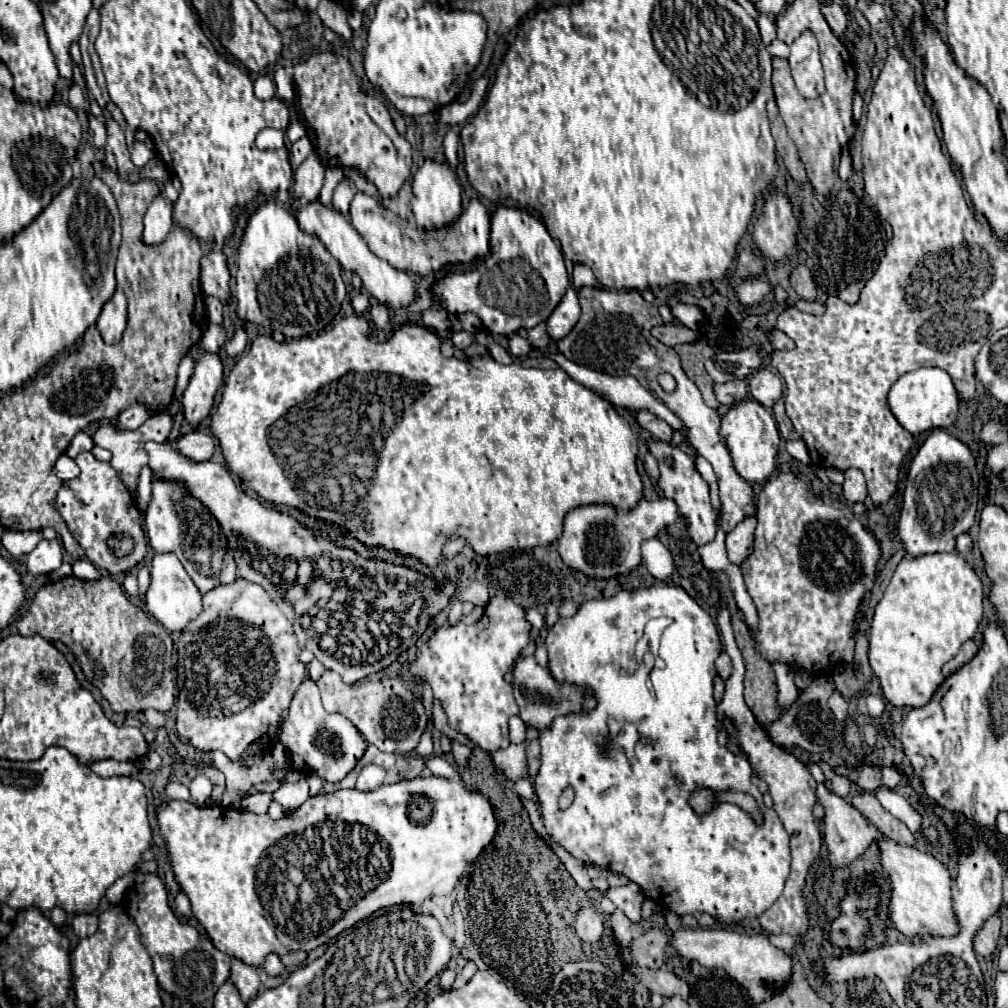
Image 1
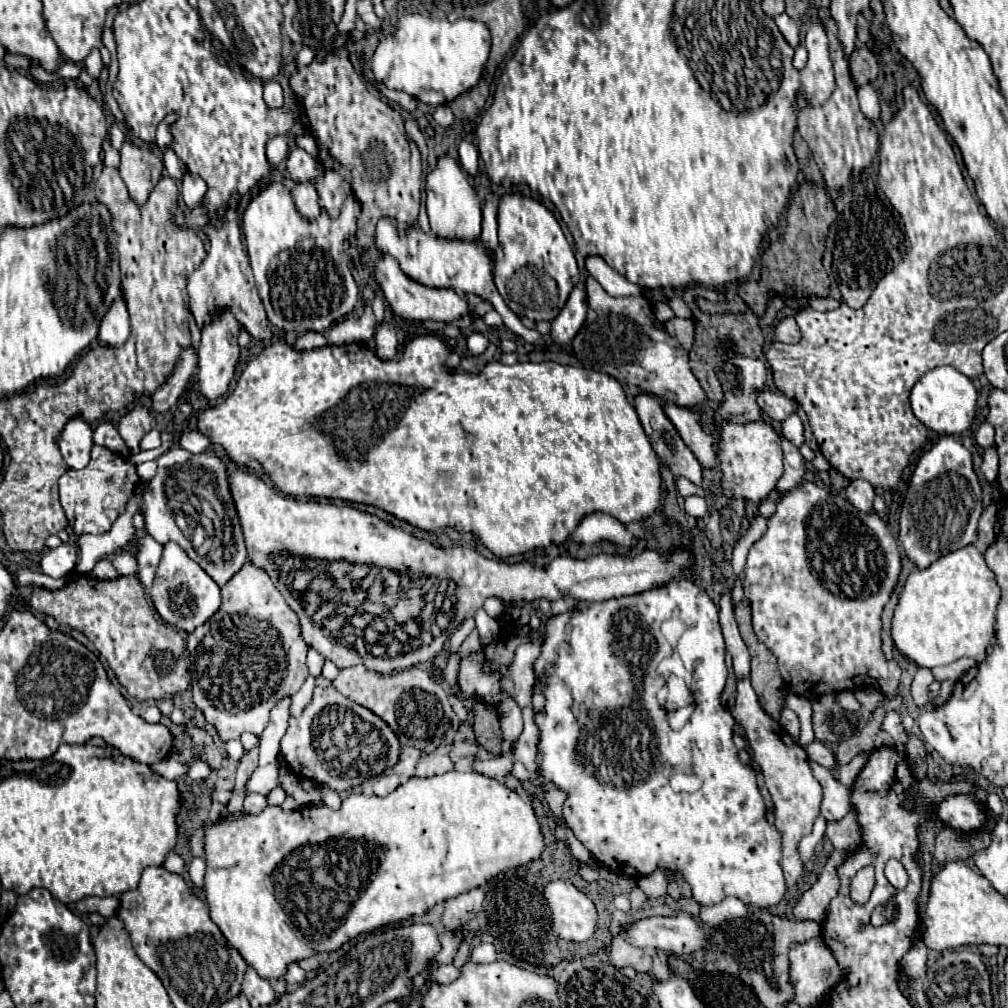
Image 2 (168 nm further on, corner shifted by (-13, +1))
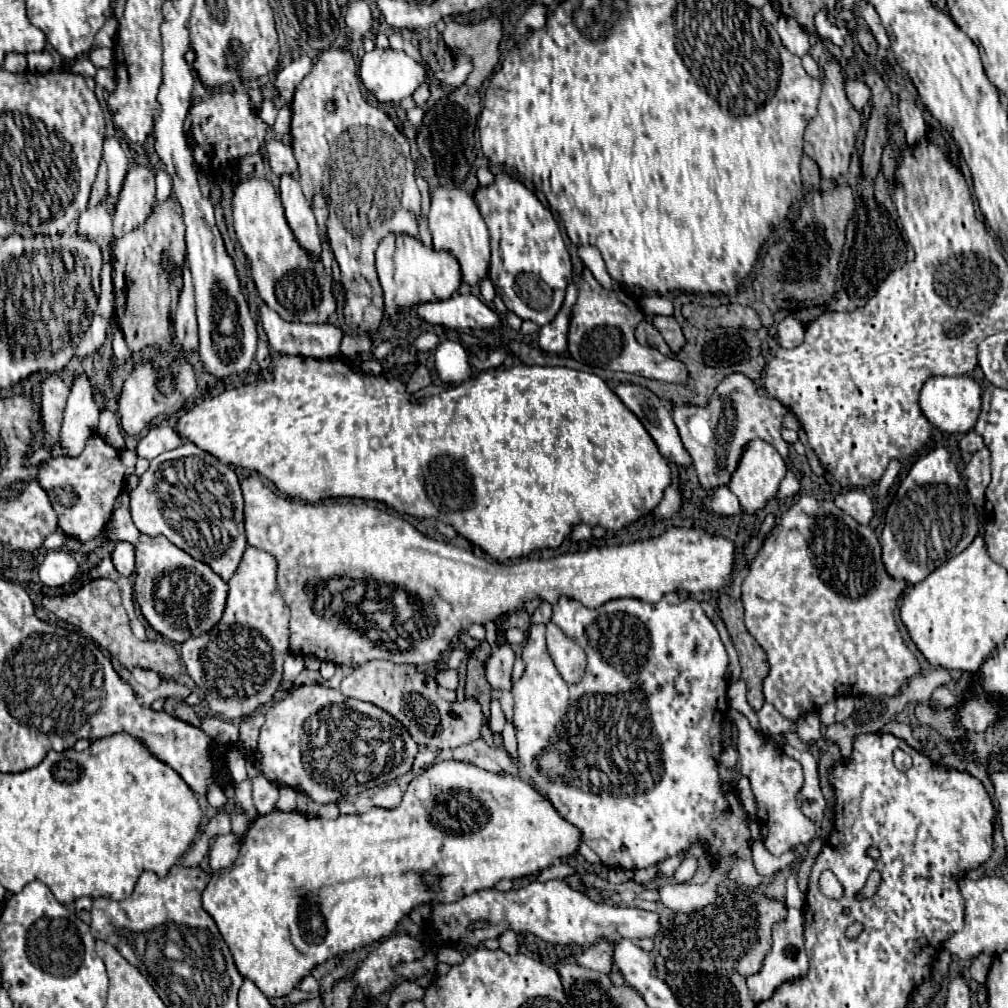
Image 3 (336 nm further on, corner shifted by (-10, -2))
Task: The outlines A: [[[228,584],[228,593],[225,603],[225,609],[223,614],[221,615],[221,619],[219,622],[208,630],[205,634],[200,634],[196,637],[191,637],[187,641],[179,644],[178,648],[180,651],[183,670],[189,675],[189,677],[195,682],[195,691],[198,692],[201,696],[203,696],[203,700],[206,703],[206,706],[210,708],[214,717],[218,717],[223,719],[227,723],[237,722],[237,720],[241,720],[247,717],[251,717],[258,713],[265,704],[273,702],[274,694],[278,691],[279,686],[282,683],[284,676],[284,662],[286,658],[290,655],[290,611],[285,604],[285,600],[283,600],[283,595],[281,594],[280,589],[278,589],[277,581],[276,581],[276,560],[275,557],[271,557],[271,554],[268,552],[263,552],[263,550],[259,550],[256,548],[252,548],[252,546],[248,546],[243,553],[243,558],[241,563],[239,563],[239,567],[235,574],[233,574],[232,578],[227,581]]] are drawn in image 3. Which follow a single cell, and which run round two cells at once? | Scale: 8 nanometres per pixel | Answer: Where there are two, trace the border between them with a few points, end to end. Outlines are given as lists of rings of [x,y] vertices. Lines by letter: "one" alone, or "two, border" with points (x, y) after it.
A: one

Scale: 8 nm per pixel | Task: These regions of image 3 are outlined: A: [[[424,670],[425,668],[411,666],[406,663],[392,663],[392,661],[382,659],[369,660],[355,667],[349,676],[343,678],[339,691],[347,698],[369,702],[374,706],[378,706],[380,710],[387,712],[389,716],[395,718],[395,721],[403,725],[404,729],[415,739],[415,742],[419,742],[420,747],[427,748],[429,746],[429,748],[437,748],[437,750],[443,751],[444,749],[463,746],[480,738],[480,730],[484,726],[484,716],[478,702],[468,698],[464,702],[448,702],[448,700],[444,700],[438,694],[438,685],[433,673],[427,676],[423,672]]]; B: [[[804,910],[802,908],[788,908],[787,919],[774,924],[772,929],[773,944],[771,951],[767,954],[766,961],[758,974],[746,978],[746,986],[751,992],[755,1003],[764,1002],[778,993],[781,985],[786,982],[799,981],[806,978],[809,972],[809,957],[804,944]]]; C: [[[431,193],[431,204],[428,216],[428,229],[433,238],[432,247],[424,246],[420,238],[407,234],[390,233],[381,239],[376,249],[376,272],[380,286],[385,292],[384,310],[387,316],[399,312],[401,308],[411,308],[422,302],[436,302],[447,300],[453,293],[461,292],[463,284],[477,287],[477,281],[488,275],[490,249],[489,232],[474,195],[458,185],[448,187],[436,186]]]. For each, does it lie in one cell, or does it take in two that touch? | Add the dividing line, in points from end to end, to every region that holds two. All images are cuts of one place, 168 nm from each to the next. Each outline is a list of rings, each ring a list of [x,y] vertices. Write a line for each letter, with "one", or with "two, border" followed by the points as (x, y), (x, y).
A: one
B: one
C: two, border (432, 247), (445, 249), (454, 255), (461, 266), (461, 281), (463, 283)

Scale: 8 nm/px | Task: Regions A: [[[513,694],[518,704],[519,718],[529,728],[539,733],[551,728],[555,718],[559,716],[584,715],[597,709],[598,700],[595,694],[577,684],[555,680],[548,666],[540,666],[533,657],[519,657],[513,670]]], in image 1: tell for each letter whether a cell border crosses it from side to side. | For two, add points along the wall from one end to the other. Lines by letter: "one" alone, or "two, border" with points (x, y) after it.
A: one

